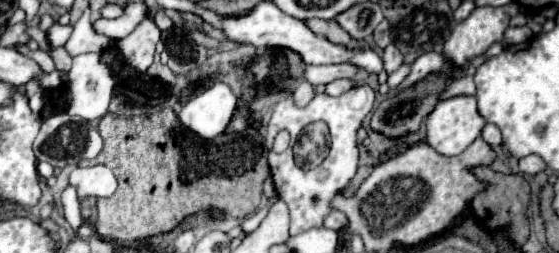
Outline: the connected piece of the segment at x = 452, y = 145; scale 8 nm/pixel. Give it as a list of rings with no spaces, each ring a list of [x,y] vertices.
[[[459,95],[443,99],[425,125],[427,143],[437,153],[459,155],[481,135],[485,119],[477,109],[475,97]]]

